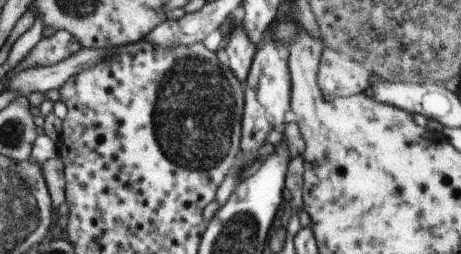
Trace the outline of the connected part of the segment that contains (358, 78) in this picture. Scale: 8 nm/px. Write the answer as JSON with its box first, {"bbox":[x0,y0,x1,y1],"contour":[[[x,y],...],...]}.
{"bbox":[316,45,373,98],"contour":[[[324,45],[316,82],[325,98],[362,93],[373,79],[366,65]]]}

